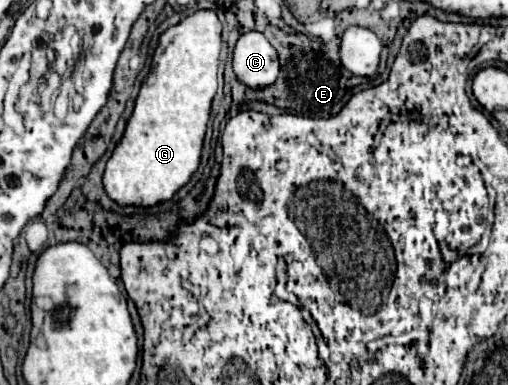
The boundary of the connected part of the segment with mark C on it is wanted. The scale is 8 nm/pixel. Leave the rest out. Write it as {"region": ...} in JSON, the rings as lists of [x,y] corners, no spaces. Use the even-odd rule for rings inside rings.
{"region":[[[251,31],[239,37],[233,51],[233,71],[251,89],[263,89],[275,83],[279,75],[277,51],[263,33]]]}

